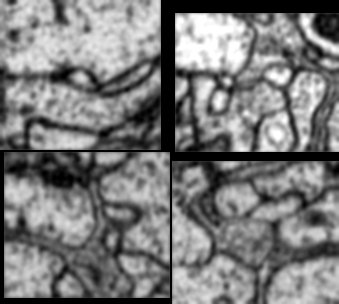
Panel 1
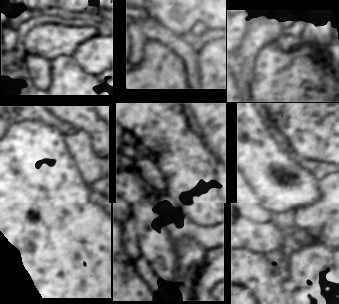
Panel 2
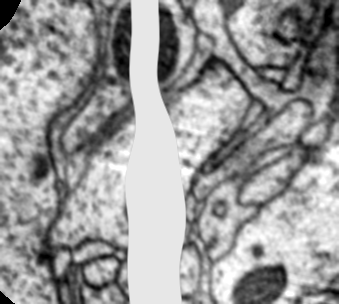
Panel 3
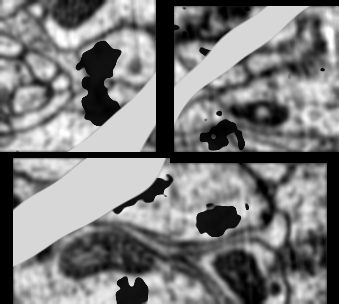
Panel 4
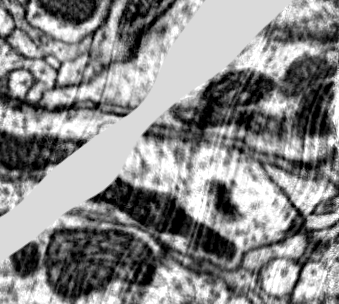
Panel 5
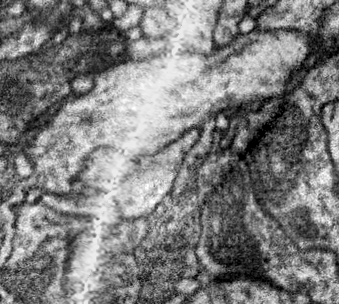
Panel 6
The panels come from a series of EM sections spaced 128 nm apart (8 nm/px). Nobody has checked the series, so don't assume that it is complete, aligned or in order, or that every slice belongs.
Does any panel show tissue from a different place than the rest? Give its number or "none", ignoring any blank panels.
6

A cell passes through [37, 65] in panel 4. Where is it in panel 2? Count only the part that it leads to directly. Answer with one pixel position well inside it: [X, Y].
[72, 87]

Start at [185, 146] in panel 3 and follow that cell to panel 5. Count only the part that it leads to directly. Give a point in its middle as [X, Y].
[218, 206]

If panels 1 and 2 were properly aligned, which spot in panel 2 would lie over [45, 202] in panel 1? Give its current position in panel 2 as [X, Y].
[219, 79]

